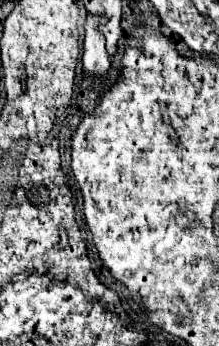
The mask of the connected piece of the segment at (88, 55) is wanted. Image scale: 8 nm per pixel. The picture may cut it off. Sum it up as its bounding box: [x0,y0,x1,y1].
[83,16,109,76]

